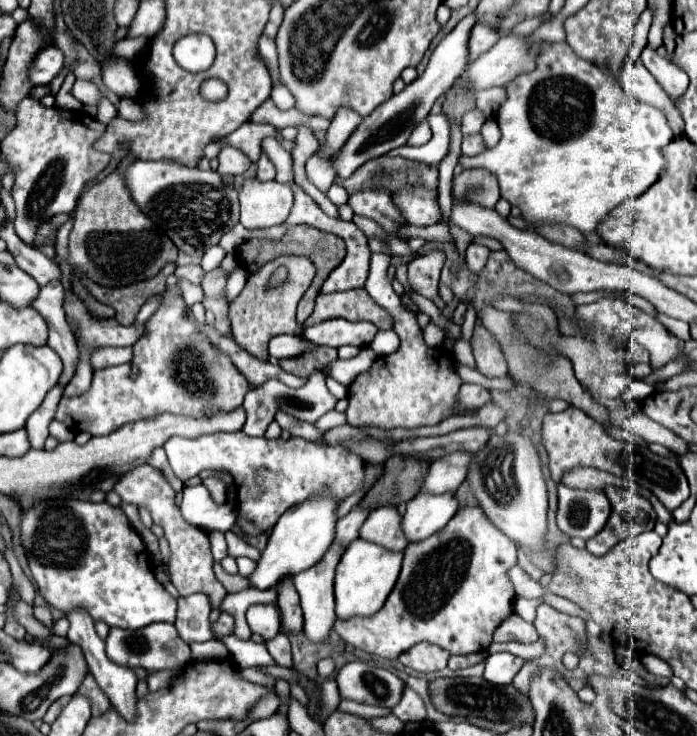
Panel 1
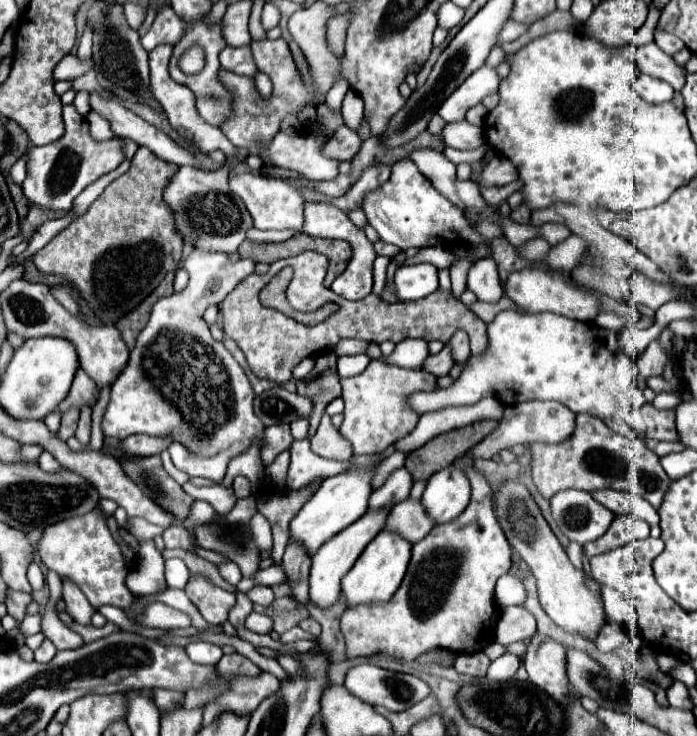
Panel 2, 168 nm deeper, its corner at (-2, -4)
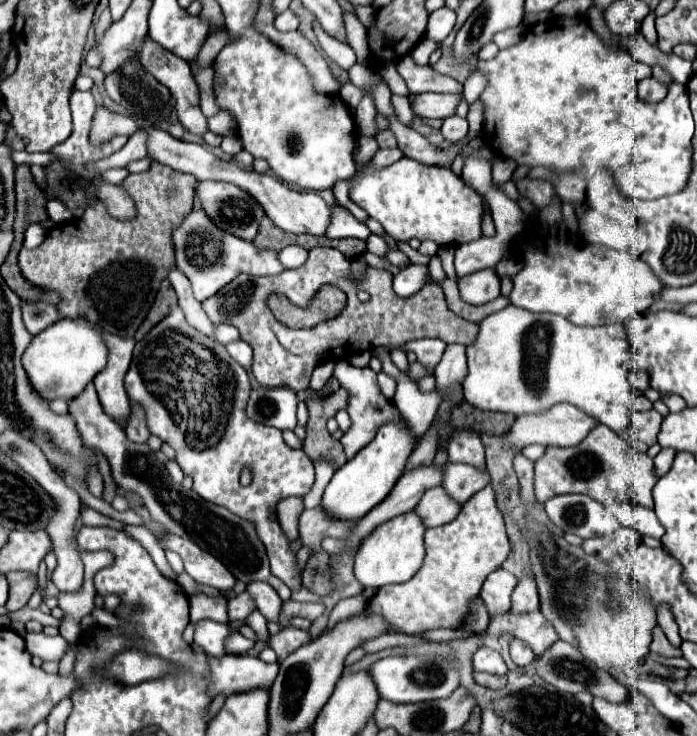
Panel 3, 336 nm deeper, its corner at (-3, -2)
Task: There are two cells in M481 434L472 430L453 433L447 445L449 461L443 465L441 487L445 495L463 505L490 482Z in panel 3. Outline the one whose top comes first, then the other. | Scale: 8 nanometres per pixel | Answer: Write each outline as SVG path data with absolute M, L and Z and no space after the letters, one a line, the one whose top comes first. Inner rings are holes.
M460 430L453 433L447 445L448 459L453 463L464 463L473 468L487 471L485 450L481 434L472 430Z
M448 461L443 465L441 487L445 495L458 505L463 505L476 492L482 490L490 482L487 471L473 468L464 463Z

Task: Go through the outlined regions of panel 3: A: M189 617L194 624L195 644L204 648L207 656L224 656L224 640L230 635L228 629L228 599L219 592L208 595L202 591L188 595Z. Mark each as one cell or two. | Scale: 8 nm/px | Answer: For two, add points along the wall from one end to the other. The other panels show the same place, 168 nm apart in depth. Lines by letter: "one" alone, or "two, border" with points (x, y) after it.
A: two, border (194, 623), (197, 620), (208, 618), (226, 624)

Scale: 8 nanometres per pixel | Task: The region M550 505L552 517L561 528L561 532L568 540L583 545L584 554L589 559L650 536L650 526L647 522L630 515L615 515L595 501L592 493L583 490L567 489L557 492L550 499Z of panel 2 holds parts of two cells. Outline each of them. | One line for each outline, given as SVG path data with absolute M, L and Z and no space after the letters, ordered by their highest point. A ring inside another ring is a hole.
M567 489L550 499L551 514L561 532L581 545L603 536L616 515L593 499L592 493Z
M616 515L611 527L603 536L592 542L585 543L584 554L590 559L630 542L644 540L644 538L650 536L649 531L649 524L639 518L630 515Z

